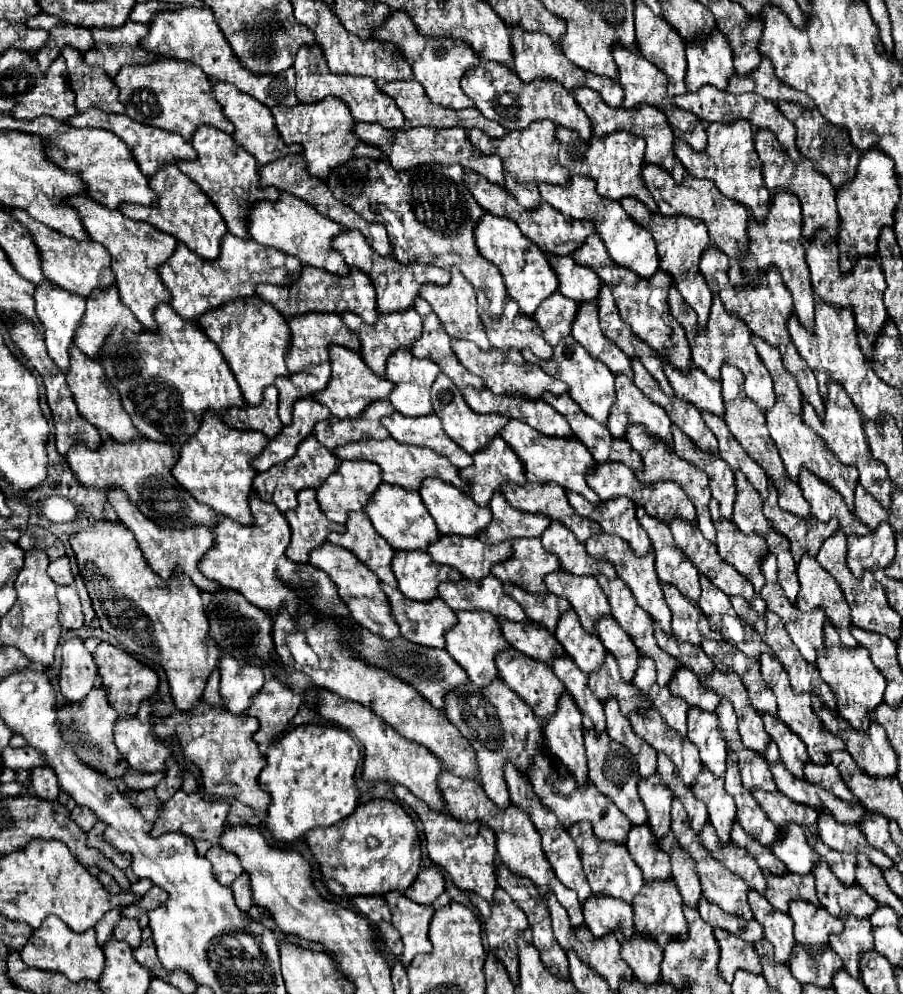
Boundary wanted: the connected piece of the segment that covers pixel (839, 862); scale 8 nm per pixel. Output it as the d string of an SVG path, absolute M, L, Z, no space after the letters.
M805 830L807 834L807 840L809 844L813 846L813 850L825 858L825 862L829 864L831 872L839 878L839 882L843 886L855 886L855 868L857 868L857 862L855 862L855 854L845 854L845 852L835 852L831 850L829 846L825 846L821 842L821 838L813 836L809 830Z

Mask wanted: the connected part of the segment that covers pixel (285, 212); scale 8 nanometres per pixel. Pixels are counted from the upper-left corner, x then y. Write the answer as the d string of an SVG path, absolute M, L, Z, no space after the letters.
M281 192L279 200L275 202L269 202L269 200L257 202L253 206L253 212L249 214L249 234L253 240L257 240L263 246L277 248L289 256L295 256L305 266L325 268L327 272L337 274L337 276L349 274L349 266L331 246L333 238L337 238L343 232L345 228L341 228L337 222L321 216L317 210L313 210L311 206L307 206L305 202L301 202L299 198L287 192Z

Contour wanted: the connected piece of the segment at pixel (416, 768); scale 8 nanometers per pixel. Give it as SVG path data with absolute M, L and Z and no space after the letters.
M327 690L319 692L319 700L321 700L321 706L319 706L321 718L339 724L353 738L357 738L363 744L363 748L365 748L363 778L365 780L385 780L391 784L401 784L401 786L409 788L417 798L425 800L433 810L439 810L439 812L445 810L445 798L437 786L437 778L441 776L443 766L433 752L429 752L425 746L421 746L417 742L403 738L393 728L385 726L385 722L381 722L381 718L377 718L377 714L373 714L369 708L365 708L357 702L349 702Z

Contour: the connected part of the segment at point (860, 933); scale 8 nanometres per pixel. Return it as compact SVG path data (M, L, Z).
M845 918L845 930L839 936L829 938L831 950L843 960L845 970L853 976L861 976L861 954L873 950L873 934L871 922L867 918Z

